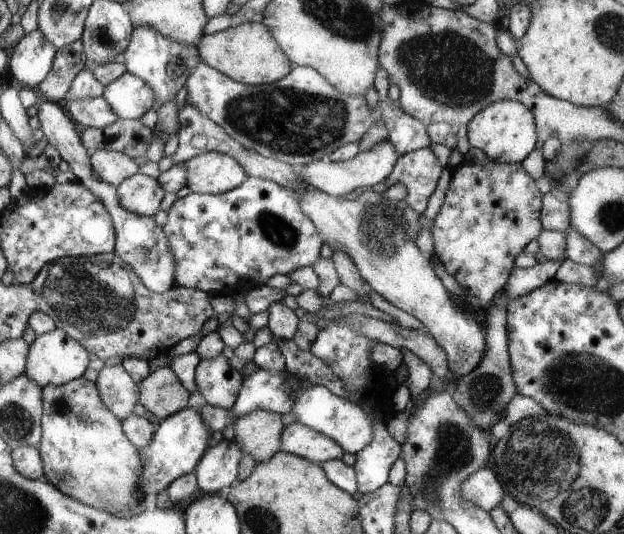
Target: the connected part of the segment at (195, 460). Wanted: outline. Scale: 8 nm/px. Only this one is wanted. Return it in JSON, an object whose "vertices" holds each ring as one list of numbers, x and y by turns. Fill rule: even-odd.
{"vertices":[[187,407,157,424,150,443,139,451,141,462,143,462,141,486,142,490,145,491,145,496,158,495,169,487,171,482,193,473,210,448,209,440,212,433,213,431,205,422,202,412,195,407]]}

